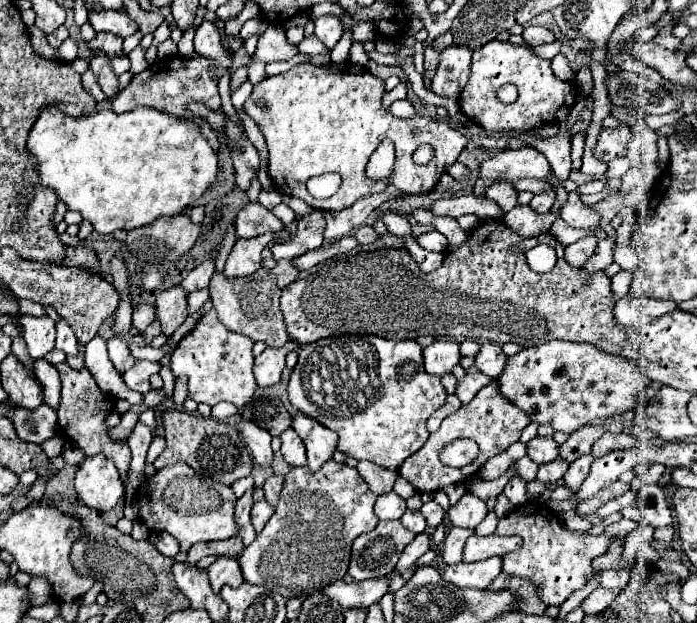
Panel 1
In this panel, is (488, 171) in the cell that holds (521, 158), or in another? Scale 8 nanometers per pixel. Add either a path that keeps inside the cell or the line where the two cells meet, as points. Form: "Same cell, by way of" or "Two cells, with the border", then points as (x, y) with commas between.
Same cell, by way of (504, 159)

